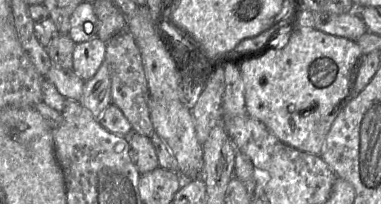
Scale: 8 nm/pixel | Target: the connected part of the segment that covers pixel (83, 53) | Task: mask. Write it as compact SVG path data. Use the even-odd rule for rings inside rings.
M95 37L76 44L73 51L73 71L83 80L91 79L105 60L106 43Z

